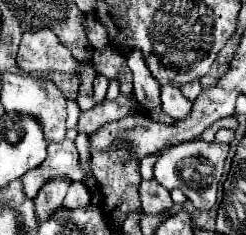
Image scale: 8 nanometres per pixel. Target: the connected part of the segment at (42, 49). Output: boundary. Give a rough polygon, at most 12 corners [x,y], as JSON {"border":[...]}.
{"border":[[49,28],[27,30],[19,70],[79,76],[79,94],[93,94],[93,64],[79,62]]}

